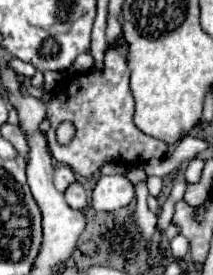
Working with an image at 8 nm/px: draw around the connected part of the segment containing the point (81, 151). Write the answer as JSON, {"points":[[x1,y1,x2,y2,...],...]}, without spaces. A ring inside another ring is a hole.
{"points":[[124,42,118,48,110,48,106,52,106,66,102,72,88,72,84,76,68,80,48,102,48,120,52,124,52,128,48,130,50,152,60,164,70,166,78,176,92,176,110,160,124,160,130,164,142,160,148,162,154,156,164,156,168,150,166,142,144,134,132,120,134,96,128,84,130,70,126,66,126,54,128,48],[64,120,70,120,74,124,76,134,66,146,60,146,56,140,56,128]]}

